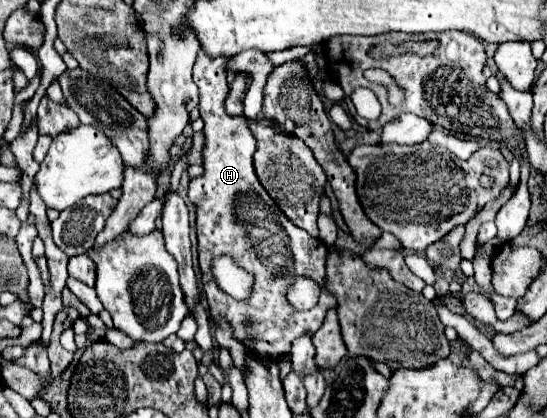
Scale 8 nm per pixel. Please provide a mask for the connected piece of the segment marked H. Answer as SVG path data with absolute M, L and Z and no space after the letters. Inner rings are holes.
M202 50L198 52L194 64L194 82L200 90L200 118L204 120L204 174L190 182L190 200L198 208L198 254L202 288L206 292L212 320L226 318L234 326L234 336L240 342L250 344L256 354L272 360L280 360L292 346L292 342L302 336L302 332L314 334L330 308L336 308L336 298L324 288L326 284L326 254L328 248L318 238L312 238L306 230L296 228L276 202L268 196L256 178L252 156L254 156L254 136L248 130L244 116L228 116L224 110L224 96L228 96L226 80L228 58L212 58ZM214 256L234 256L242 268L254 272L256 284L248 302L238 302L226 296L214 278L210 276L210 260ZM296 276L310 276L322 288L320 300L310 310L296 310L286 300L286 288Z

